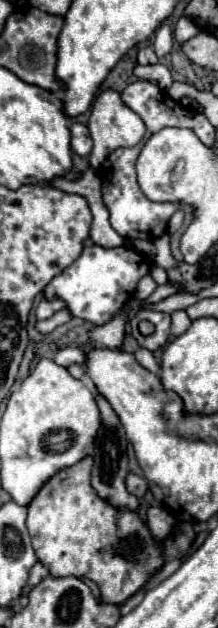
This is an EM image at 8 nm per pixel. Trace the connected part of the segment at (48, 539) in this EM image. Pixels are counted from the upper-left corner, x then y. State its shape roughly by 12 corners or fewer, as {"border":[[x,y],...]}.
{"border":[[93,458],[27,506],[53,576],[121,604],[163,564],[139,514],[103,502]]}

